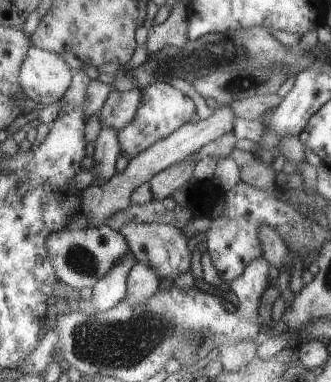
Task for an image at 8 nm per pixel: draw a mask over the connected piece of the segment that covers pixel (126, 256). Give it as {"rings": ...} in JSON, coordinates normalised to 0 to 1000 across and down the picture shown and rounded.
{"rings":[[[393,652],[356,673],[338,699],[293,733],[281,751],[275,788],[293,801],[293,814],[326,814],[350,804],[381,777],[390,715],[414,691],[414,675]]]}

